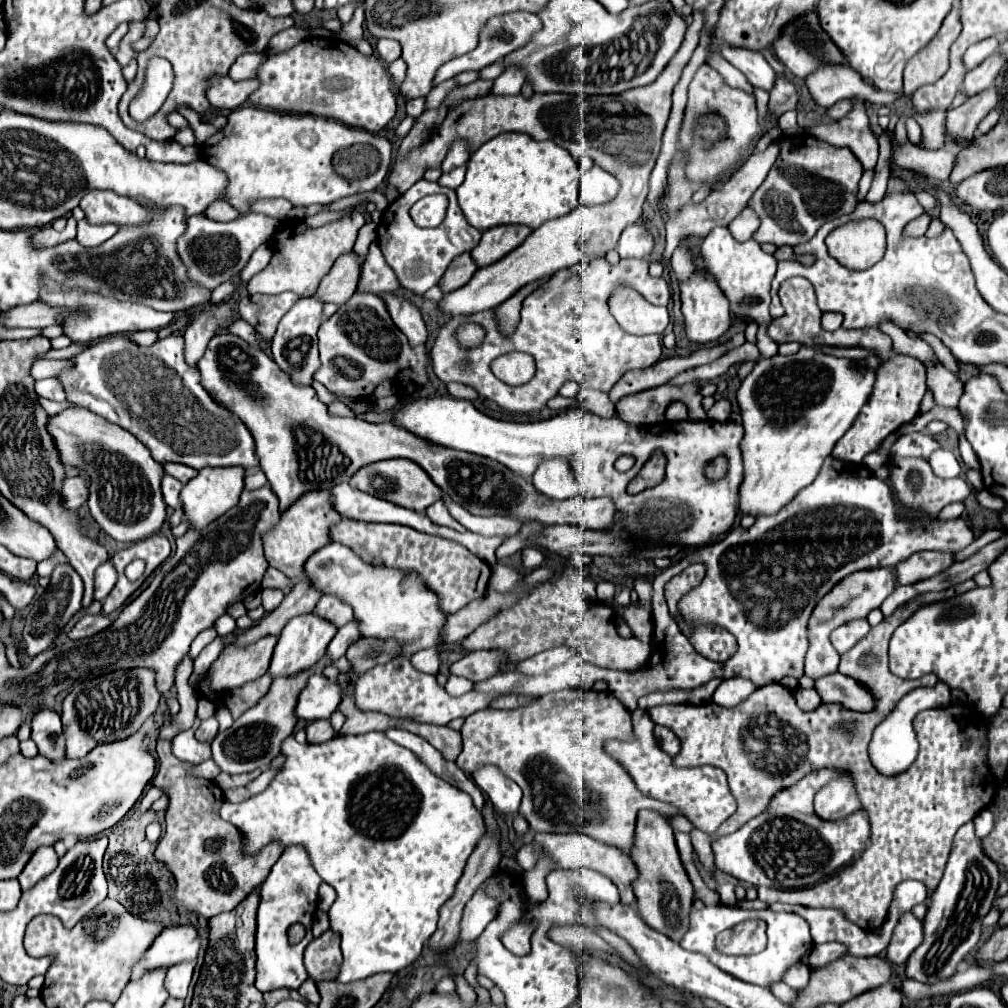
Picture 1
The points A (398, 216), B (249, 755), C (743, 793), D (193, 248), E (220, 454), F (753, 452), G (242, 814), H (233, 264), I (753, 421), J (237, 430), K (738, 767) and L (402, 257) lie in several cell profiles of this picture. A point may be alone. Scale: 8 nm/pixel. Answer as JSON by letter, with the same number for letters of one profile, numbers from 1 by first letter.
{"A":1,"B":2,"C":3,"D":4,"E":5,"F":6,"G":7,"H":4,"I":6,"J":5,"K":3,"L":1}

